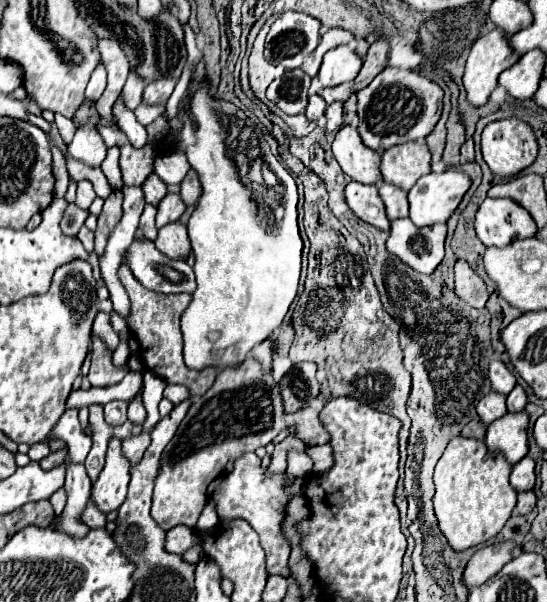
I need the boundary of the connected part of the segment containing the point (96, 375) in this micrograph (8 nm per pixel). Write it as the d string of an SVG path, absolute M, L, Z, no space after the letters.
M98 338L92 340L92 366L88 372L88 380L92 386L118 384L118 368L112 364L112 354Z

